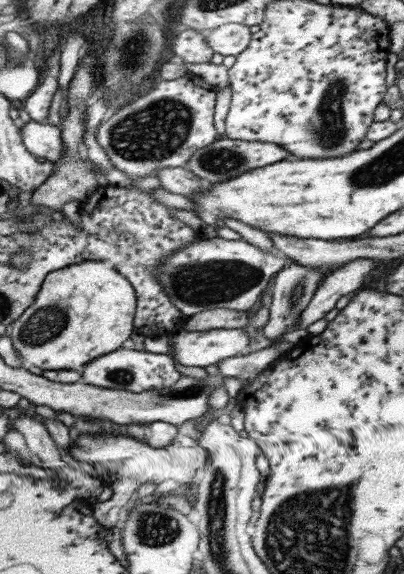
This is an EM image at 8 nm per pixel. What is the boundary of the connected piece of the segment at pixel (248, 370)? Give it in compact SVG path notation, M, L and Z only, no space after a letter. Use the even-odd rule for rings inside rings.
M282 342L274 347L266 347L262 350L252 351L246 355L232 356L220 361L218 374L223 376L234 376L236 380L240 380L241 386L252 382L256 375L266 369L271 362L274 362L282 353L290 352L293 344L290 342Z

